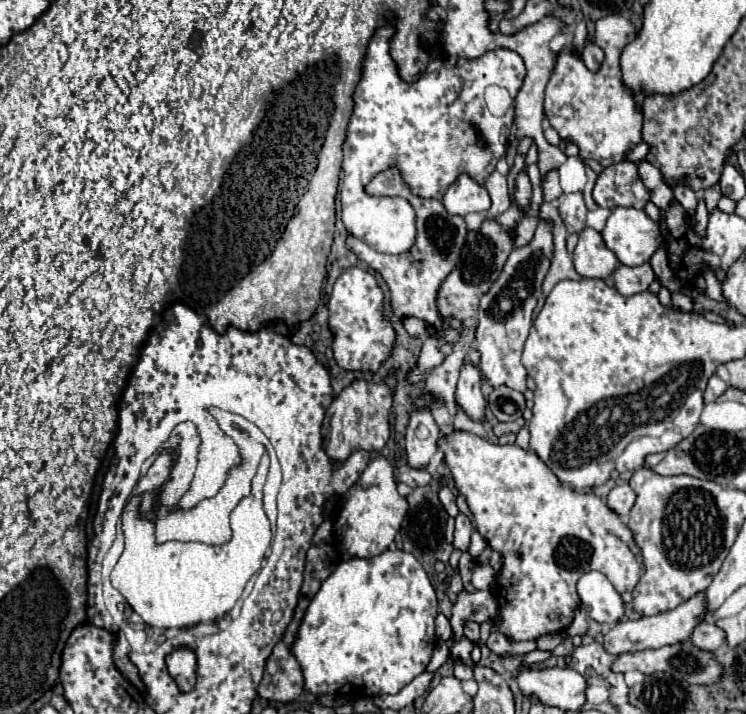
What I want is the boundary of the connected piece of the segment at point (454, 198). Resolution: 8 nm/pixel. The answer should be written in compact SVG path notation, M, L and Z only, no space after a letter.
M459 176L445 192L443 206L453 216L467 216L471 212L485 212L491 206L491 200L483 186L469 176Z

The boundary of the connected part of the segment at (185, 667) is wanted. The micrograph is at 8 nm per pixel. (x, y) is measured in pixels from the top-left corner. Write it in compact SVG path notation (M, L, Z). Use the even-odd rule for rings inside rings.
M177 648L167 656L167 662L175 662L175 682L181 692L189 692L195 686L195 654L189 648Z

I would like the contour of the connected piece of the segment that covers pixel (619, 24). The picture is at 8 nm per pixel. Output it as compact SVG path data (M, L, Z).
M619 14L601 18L595 34L595 44L605 52L601 70L591 74L575 54L563 50L545 88L545 116L551 126L561 138L575 142L585 160L597 160L601 166L611 166L625 160L627 152L643 140L643 112L637 106L633 92L623 84L619 66L619 56L631 40L635 40L635 26L627 18Z

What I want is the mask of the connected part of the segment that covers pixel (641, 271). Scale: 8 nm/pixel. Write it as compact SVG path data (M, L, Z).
M649 262L641 264L641 266L619 264L613 272L613 280L615 280L615 288L619 294L633 296L637 292L645 292L649 288L649 284L655 280L655 274L653 274Z

